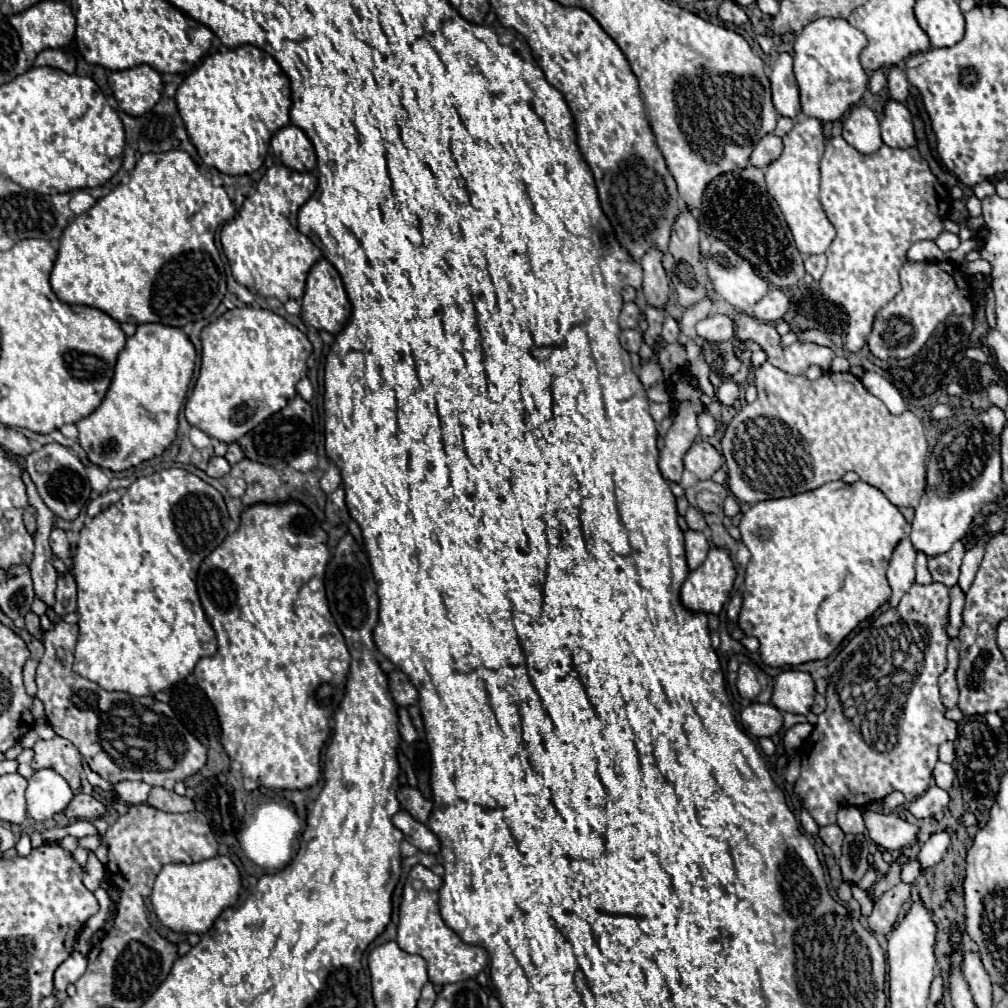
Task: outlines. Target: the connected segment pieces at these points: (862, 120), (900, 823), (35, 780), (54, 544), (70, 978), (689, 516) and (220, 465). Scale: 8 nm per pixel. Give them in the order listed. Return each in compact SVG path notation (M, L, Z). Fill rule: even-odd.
M865 105L853 107L853 111L849 111L847 119L843 121L843 139L863 155L875 153L883 145L879 119L875 113Z
M861 809L861 815L865 819L869 837L881 849L901 851L905 847L911 847L911 843L917 839L917 827L907 823L899 815L885 815L869 809Z
M53 769L35 771L25 791L27 813L35 821L45 821L55 813L61 813L73 797L73 789L59 773L55 773Z
M61 529L51 531L51 549L53 549L55 557L59 557L59 559L69 559L71 557L71 547L69 547L65 531L61 531Z
M73 951L69 955L69 959L65 959L53 973L53 985L55 985L55 991L65 991L67 985L75 983L87 969L87 957Z
M689 507L687 513L685 513L685 519L687 519L687 525L689 529L695 529L695 531L703 531L705 529L705 519L703 519L703 513L695 507Z
M213 457L211 461L209 461L209 465L207 465L207 475L209 477L215 477L215 479L221 479L223 475L227 475L231 471L231 465L227 463L227 459L225 457Z

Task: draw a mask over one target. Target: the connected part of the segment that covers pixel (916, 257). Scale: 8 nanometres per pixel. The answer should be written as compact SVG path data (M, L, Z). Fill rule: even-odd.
M923 240L911 246L907 257L913 259L913 261L935 261L935 257L939 261L943 261L945 253L937 247L935 241Z

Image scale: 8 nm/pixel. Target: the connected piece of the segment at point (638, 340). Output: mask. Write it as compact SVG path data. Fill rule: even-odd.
M625 329L621 331L621 345L623 349L627 349L629 353L637 353L639 347L643 343L643 333L637 329Z

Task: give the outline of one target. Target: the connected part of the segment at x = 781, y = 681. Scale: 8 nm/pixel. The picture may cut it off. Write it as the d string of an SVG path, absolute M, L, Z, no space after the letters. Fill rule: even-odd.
M787 669L777 675L771 703L779 711L807 715L813 705L815 683L807 671Z

